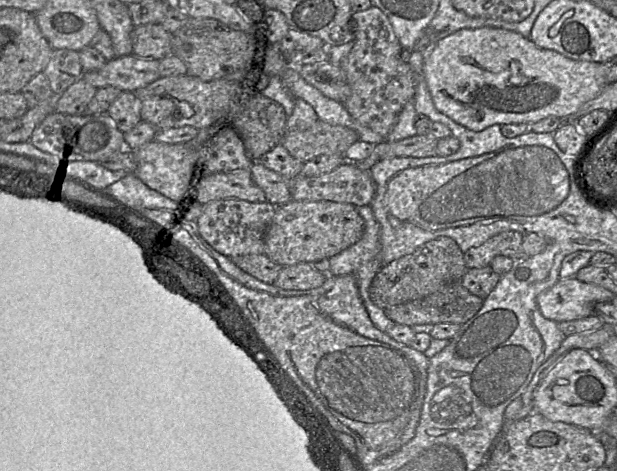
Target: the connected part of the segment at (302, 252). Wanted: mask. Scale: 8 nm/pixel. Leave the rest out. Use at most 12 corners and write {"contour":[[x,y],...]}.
{"contour":[[356,206],[278,207],[264,254],[280,266],[330,259],[358,242]]}

